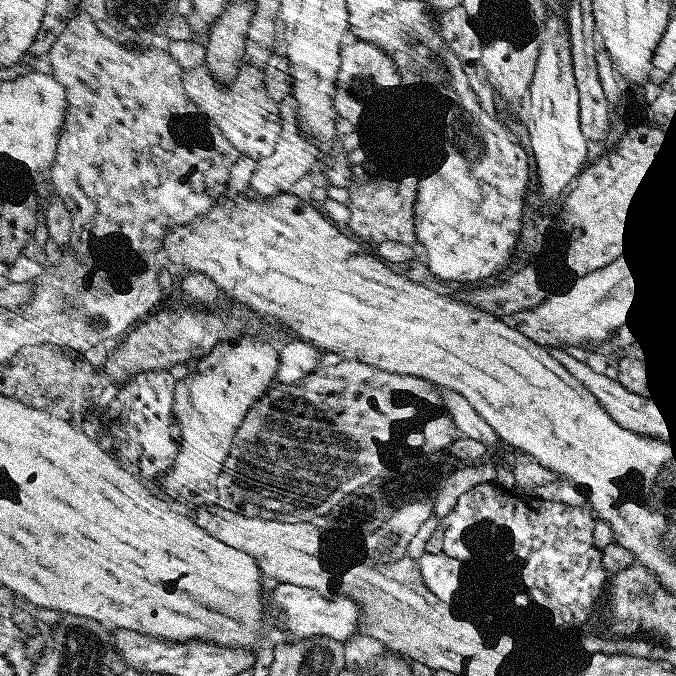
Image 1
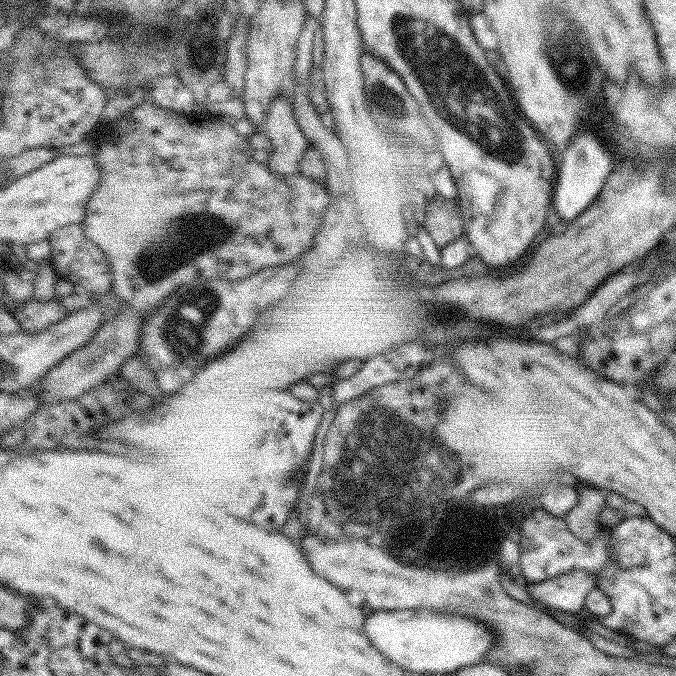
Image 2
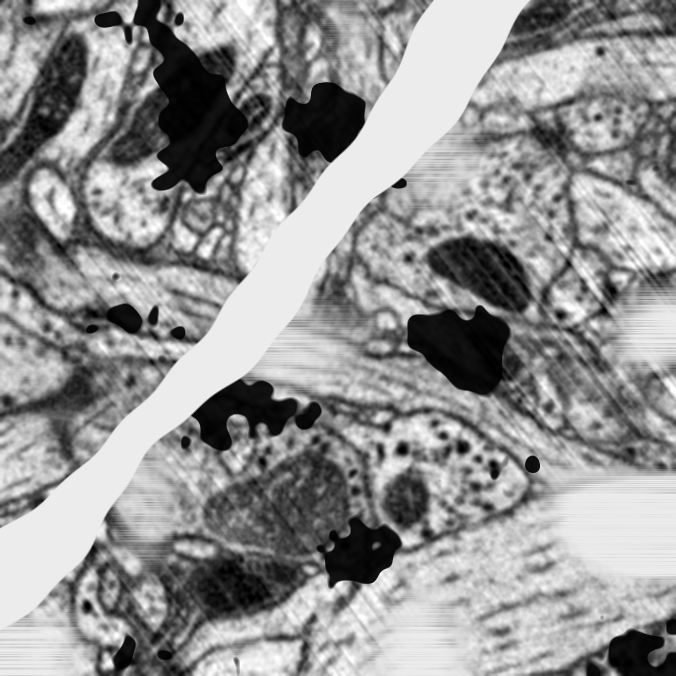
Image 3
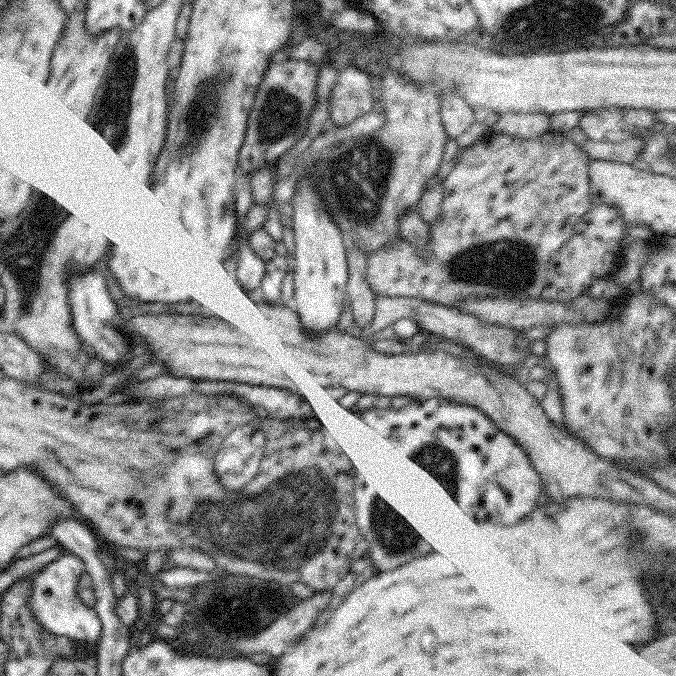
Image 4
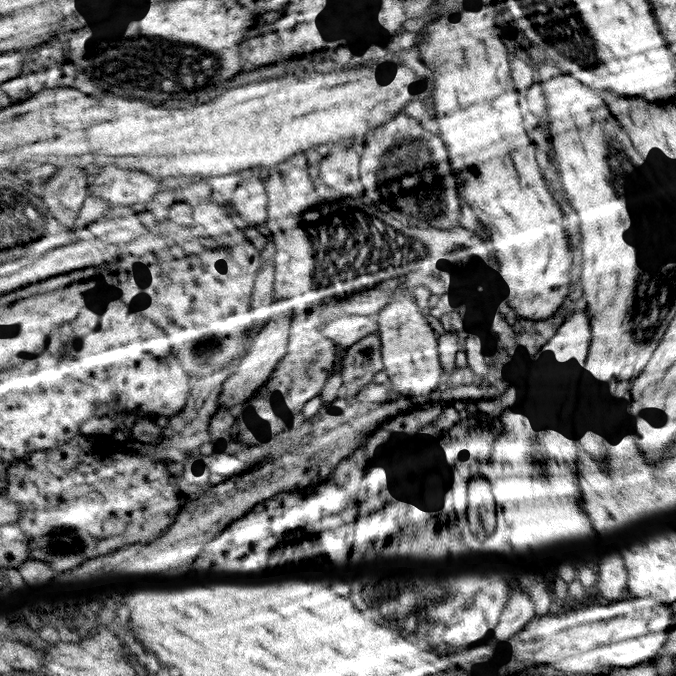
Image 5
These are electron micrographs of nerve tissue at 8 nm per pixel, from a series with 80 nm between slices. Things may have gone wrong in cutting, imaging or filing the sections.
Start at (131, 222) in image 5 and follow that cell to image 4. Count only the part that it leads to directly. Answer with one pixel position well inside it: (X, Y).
(623, 152)

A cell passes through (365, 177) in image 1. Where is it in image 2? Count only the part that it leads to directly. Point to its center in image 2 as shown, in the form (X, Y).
(444, 221)

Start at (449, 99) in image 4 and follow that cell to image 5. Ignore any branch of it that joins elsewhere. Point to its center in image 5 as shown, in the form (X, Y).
(252, 203)

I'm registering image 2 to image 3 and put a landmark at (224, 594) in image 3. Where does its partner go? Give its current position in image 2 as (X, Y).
(461, 552)

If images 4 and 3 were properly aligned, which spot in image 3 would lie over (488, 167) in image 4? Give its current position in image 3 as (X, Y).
(479, 172)

